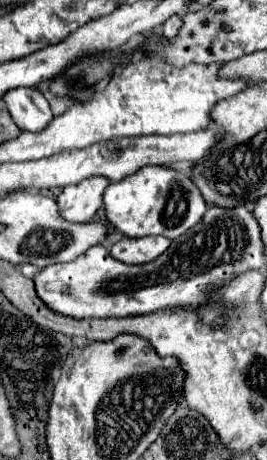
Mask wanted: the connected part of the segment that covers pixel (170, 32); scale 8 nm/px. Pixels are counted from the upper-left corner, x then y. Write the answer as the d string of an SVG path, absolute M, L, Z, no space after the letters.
M171 17L171 19L163 25L163 35L165 35L167 39L175 39L177 33L179 33L179 29L181 29L181 17Z

